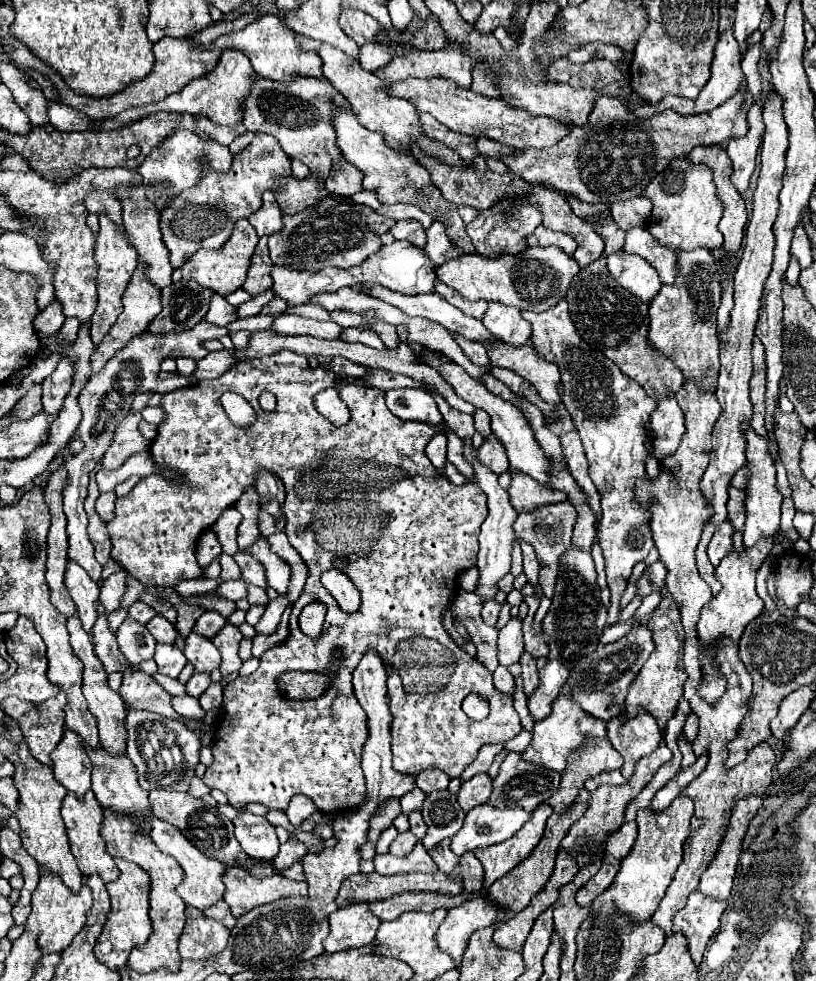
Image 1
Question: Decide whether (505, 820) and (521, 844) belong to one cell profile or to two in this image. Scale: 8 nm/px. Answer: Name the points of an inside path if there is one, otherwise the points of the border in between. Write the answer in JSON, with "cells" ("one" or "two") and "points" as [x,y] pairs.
{"cells":"two","points":[[490,847],[515,837],[515,834],[518,834],[519,830],[522,829],[523,824],[531,818],[532,811]]}

